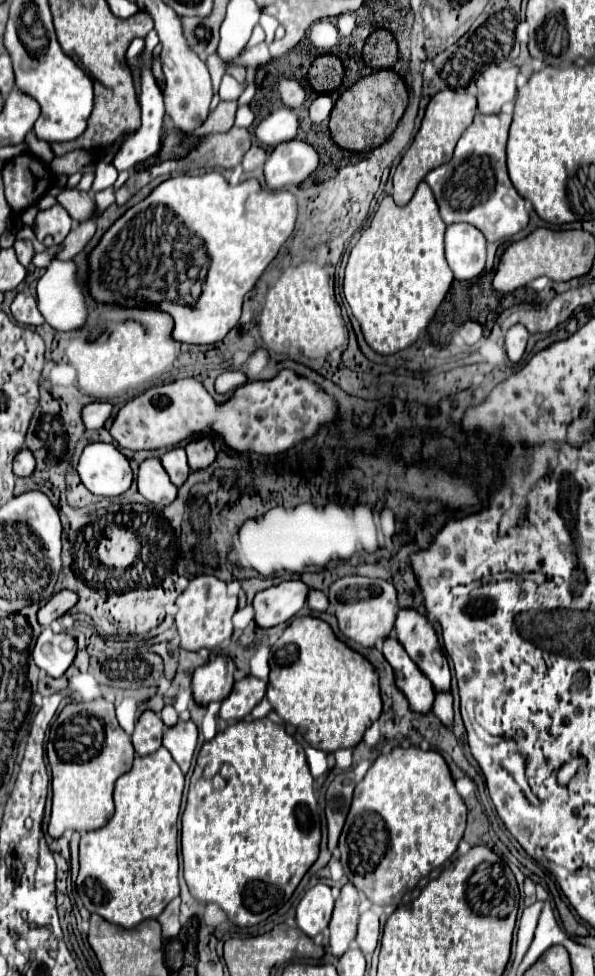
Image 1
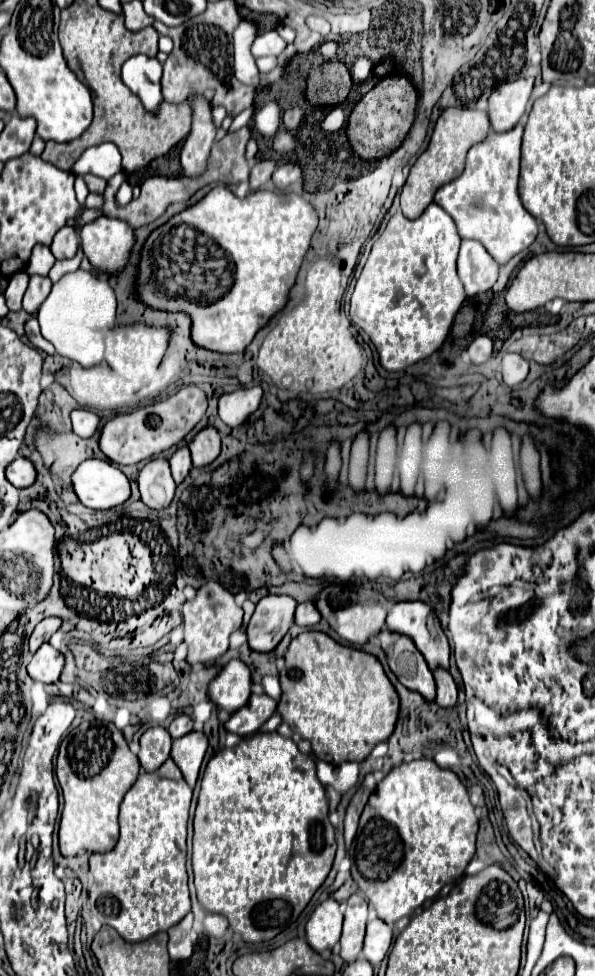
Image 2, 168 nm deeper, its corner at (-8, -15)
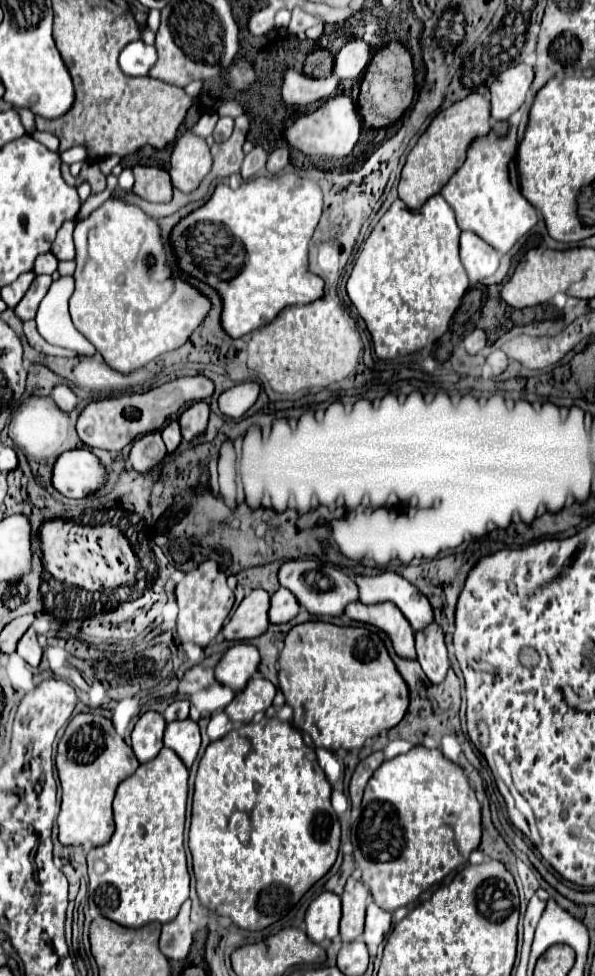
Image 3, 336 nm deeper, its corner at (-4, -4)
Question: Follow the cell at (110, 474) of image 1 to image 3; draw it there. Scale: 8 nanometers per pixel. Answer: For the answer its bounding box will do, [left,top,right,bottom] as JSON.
[52,449,104,499]

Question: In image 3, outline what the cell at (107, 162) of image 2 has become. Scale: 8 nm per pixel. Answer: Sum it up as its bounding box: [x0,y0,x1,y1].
[60,147,86,165]

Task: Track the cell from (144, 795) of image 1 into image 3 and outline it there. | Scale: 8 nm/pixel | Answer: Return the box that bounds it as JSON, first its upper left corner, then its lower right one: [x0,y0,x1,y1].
[88,747,190,927]

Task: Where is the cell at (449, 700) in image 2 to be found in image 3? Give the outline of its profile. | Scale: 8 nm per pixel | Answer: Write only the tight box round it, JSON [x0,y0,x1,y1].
[416,621,448,683]

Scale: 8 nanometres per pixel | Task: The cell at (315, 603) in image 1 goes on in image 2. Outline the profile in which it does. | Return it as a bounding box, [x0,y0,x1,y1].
[296,602,322,628]

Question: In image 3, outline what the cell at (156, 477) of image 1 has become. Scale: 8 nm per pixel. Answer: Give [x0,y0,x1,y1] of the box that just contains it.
[130,431,166,475]

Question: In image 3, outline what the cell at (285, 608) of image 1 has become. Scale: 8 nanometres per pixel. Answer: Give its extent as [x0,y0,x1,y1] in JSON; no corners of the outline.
[222,589,270,641]

